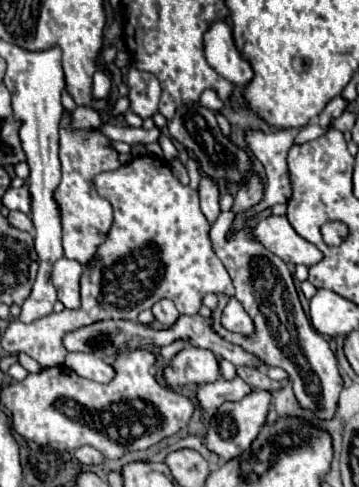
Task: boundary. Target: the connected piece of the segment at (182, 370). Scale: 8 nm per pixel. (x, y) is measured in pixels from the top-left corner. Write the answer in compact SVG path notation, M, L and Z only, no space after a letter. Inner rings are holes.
M184 347L162 371L164 381L170 387L182 387L188 383L210 383L220 375L218 359L208 349Z

